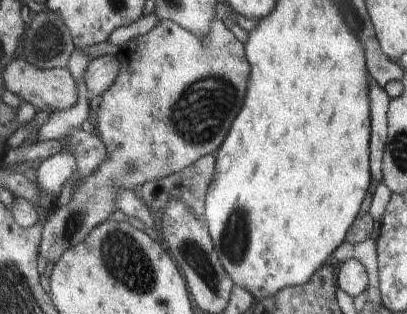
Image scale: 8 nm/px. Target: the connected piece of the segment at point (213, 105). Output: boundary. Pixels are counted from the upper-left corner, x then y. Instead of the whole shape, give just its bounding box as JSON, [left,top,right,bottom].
[41,18,251,269]

